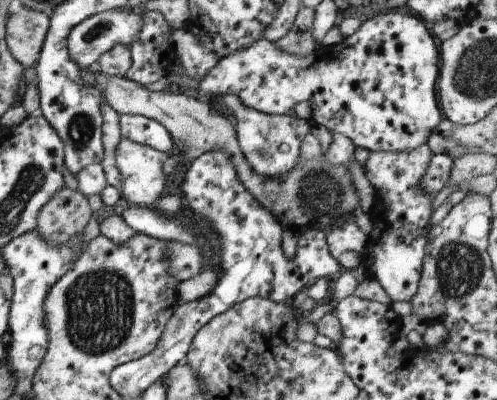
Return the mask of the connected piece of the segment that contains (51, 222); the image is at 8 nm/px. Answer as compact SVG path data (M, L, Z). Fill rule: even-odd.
M64 186L59 189L39 211L37 211L36 227L41 239L49 245L63 245L73 239L75 233L82 233L93 213L90 211L87 199L79 191Z

